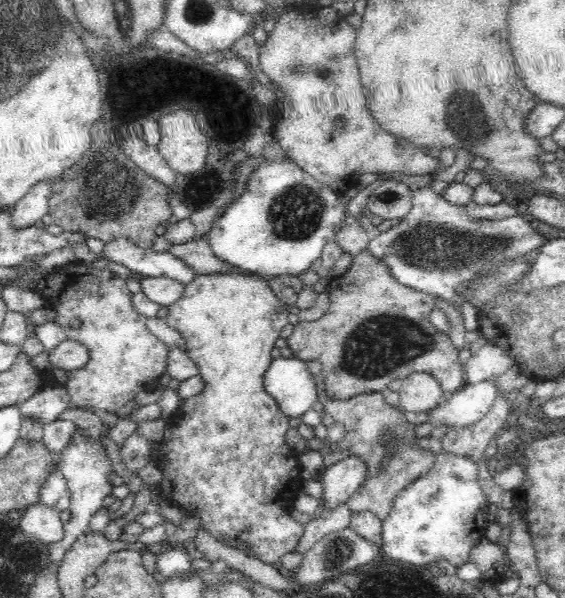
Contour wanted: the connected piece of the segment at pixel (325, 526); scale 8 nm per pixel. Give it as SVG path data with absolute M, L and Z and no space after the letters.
M346 505L339 506L329 513L323 512L321 517L305 525L305 532L302 534L301 544L299 544L294 552L304 556L321 536L325 536L325 534L341 528L347 528L347 526L350 526L352 514L352 511Z

